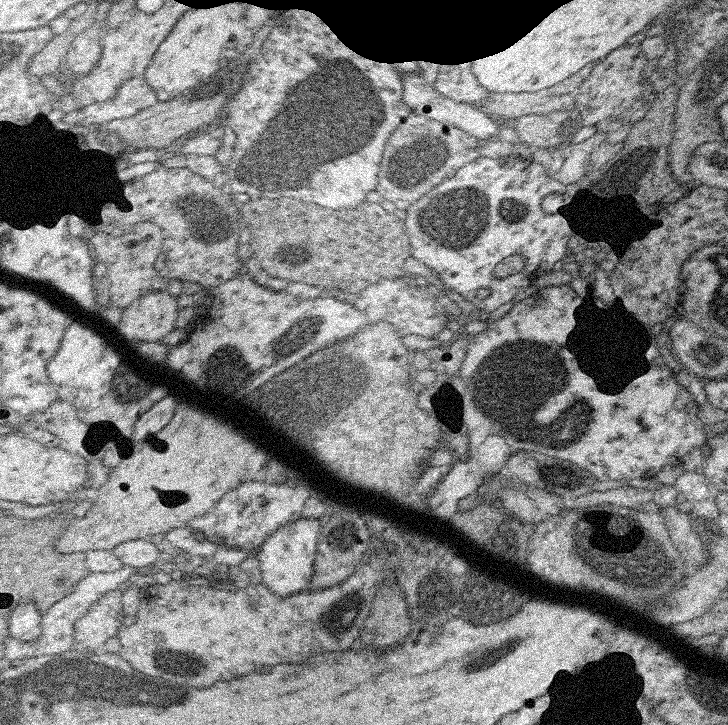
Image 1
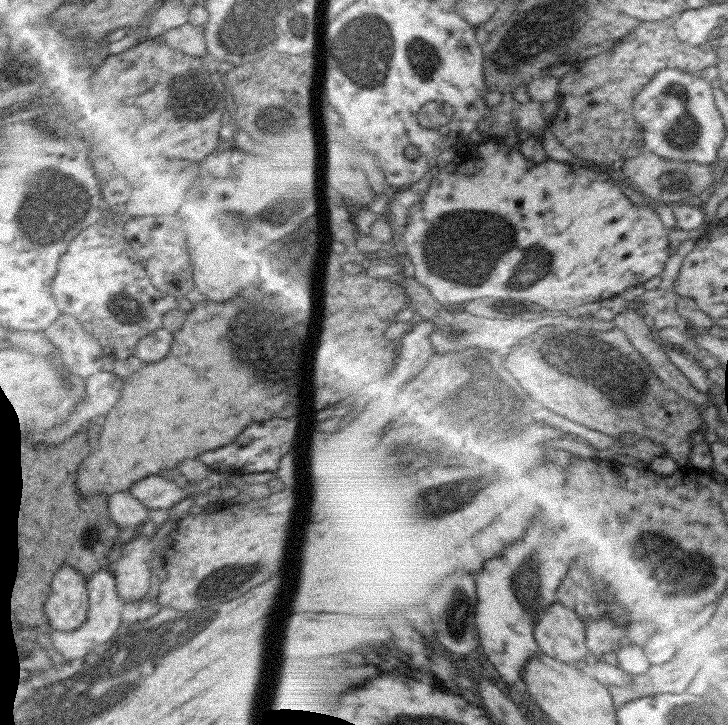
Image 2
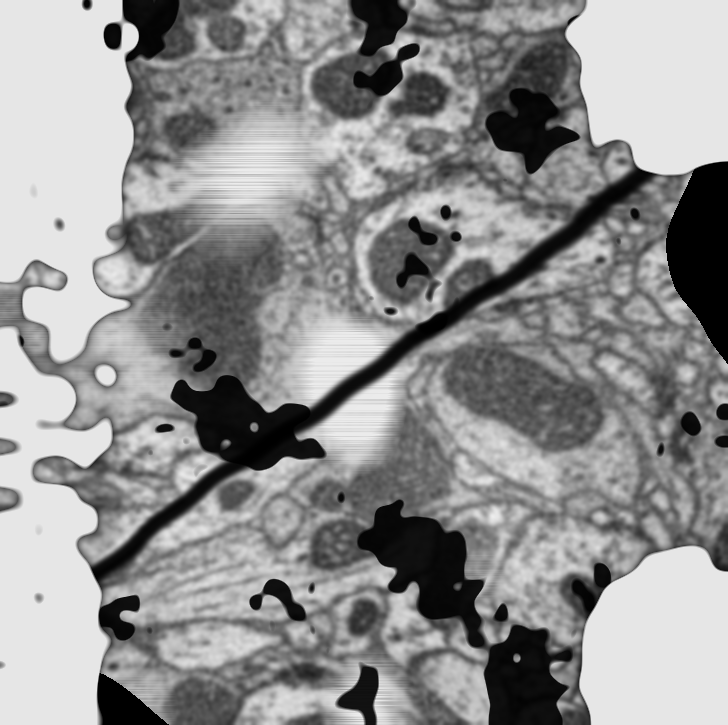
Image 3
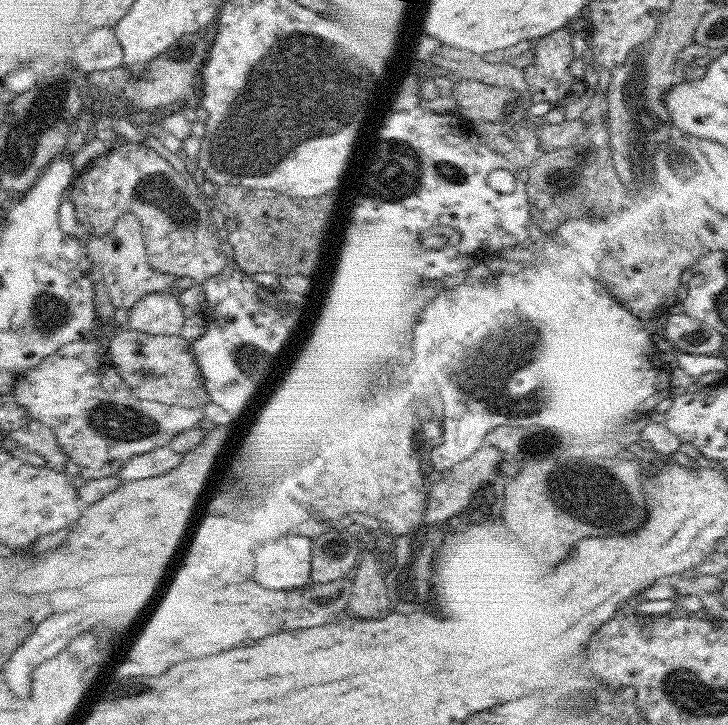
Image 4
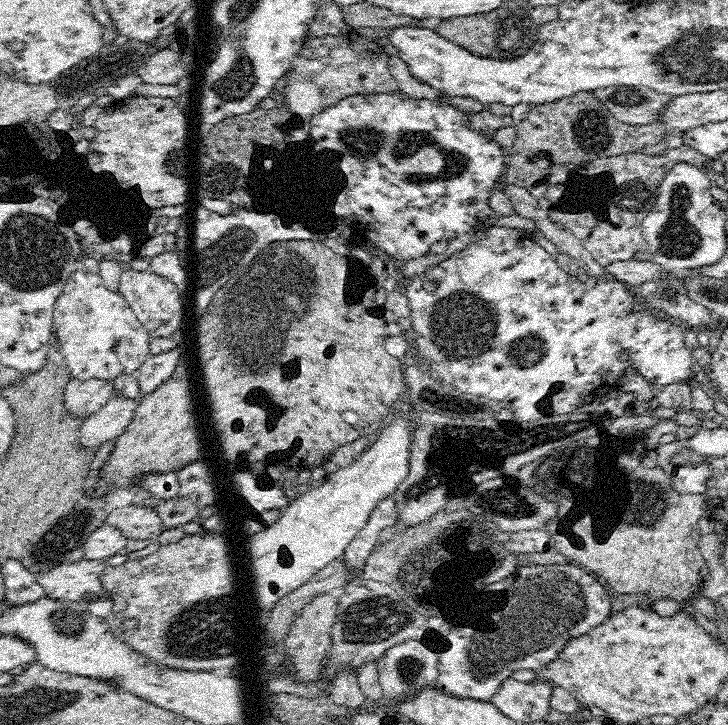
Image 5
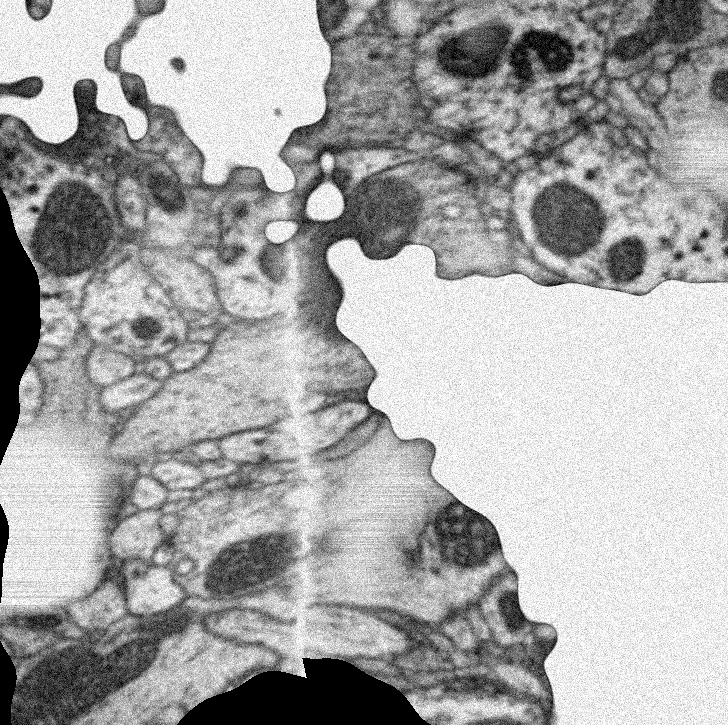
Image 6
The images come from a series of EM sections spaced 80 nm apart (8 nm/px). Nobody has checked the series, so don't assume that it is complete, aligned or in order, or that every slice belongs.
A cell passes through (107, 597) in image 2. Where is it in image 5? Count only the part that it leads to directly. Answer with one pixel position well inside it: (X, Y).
(3, 653)

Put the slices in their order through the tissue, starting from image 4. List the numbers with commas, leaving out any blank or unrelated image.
4, 1, 2, 3, 6, 5

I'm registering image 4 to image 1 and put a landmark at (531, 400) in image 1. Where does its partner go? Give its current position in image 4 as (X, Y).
(501, 371)

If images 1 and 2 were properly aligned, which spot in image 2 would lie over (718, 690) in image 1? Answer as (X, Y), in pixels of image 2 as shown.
(674, 568)

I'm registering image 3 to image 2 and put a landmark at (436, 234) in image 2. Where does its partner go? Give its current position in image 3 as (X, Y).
(384, 241)

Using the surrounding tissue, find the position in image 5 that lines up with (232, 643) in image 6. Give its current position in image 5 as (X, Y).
(200, 715)

